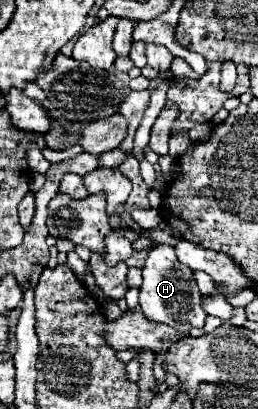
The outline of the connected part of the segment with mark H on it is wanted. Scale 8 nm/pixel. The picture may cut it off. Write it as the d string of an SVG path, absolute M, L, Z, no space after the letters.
M157 243L149 249L143 267L143 285L139 291L139 305L149 321L167 323L171 327L185 327L185 331L189 331L189 327L203 327L207 313L201 307L201 293L197 281L189 267L179 263L173 245Z

